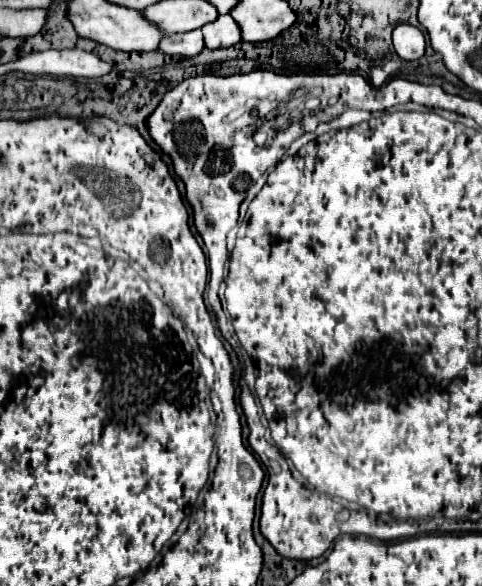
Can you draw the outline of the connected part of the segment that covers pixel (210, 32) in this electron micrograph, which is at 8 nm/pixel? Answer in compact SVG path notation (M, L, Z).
M217 16L215 22L209 22L201 28L205 36L205 48L229 48L241 42L239 26L231 16Z

